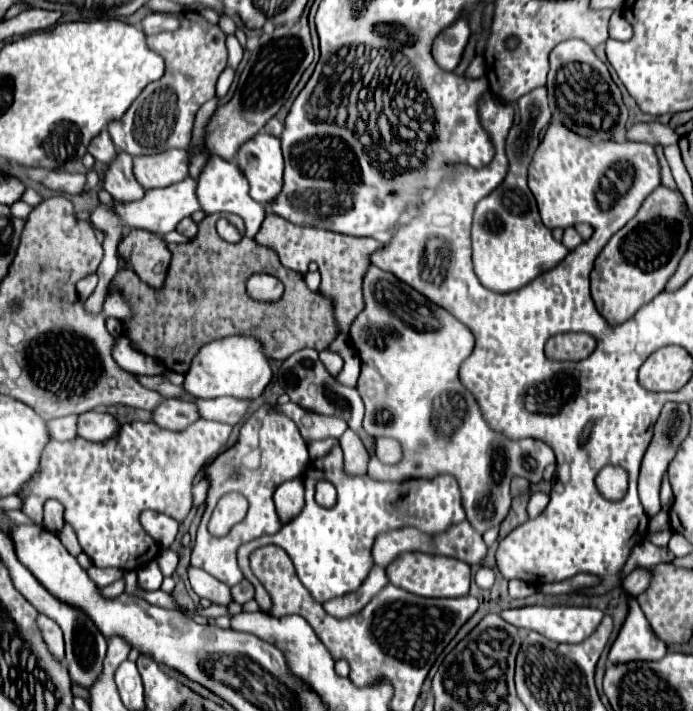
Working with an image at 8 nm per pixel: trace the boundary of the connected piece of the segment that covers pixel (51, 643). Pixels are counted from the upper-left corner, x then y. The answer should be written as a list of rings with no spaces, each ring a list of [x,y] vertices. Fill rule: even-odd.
[[[38,616],[38,630],[42,634],[42,640],[46,642],[50,654],[62,662],[64,660],[64,640],[62,640],[62,630],[60,626],[56,626],[56,622],[52,622],[48,616]]]

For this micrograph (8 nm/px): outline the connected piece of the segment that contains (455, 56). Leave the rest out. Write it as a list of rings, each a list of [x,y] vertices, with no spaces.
[[[456,22],[452,30],[444,30],[444,34],[440,34],[440,38],[434,42],[434,58],[438,66],[444,70],[456,70],[466,50],[468,38],[470,30],[466,22]]]

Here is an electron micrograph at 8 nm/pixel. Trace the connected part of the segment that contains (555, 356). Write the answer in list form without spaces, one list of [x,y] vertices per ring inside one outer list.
[[[558,334],[546,342],[546,354],[552,360],[584,360],[598,346],[592,334]]]

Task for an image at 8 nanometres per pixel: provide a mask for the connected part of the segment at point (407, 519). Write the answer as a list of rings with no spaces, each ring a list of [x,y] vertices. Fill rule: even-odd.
[[[336,448],[332,454],[320,458],[320,462],[310,462],[304,476],[306,500],[304,508],[298,516],[282,526],[282,530],[274,536],[260,536],[238,550],[238,564],[246,580],[250,580],[256,588],[256,602],[260,604],[262,612],[272,610],[272,598],[260,584],[260,580],[250,572],[250,554],[256,548],[274,544],[286,550],[292,558],[296,574],[310,596],[324,604],[332,598],[340,598],[346,594],[356,592],[364,580],[368,578],[370,570],[374,568],[372,546],[378,534],[398,530],[398,528],[416,528],[428,536],[438,536],[466,520],[464,506],[460,504],[460,488],[456,478],[450,474],[438,474],[432,480],[414,478],[408,482],[376,482],[364,476],[350,476],[342,464],[342,450]],[[316,480],[330,480],[338,490],[338,502],[334,508],[322,508],[314,500],[314,482]]]

